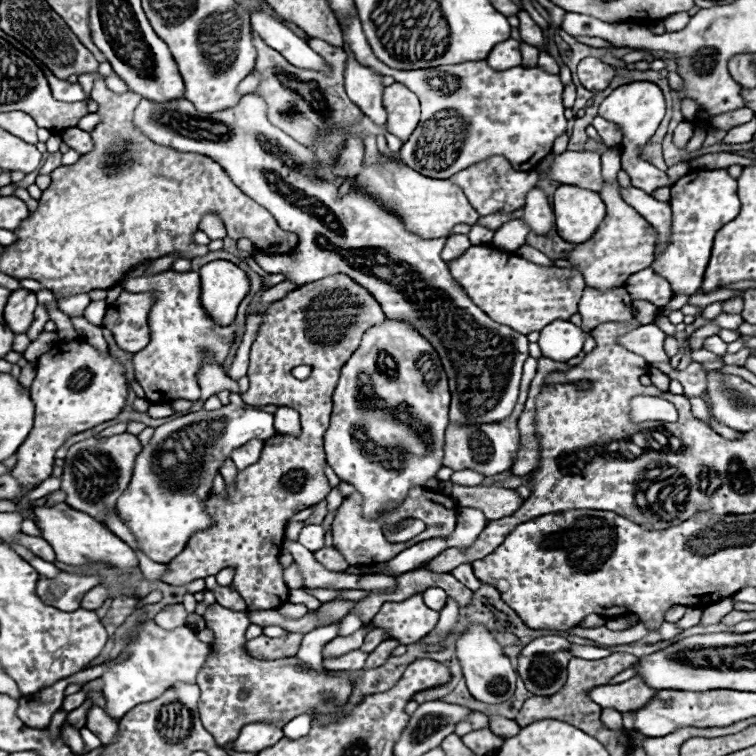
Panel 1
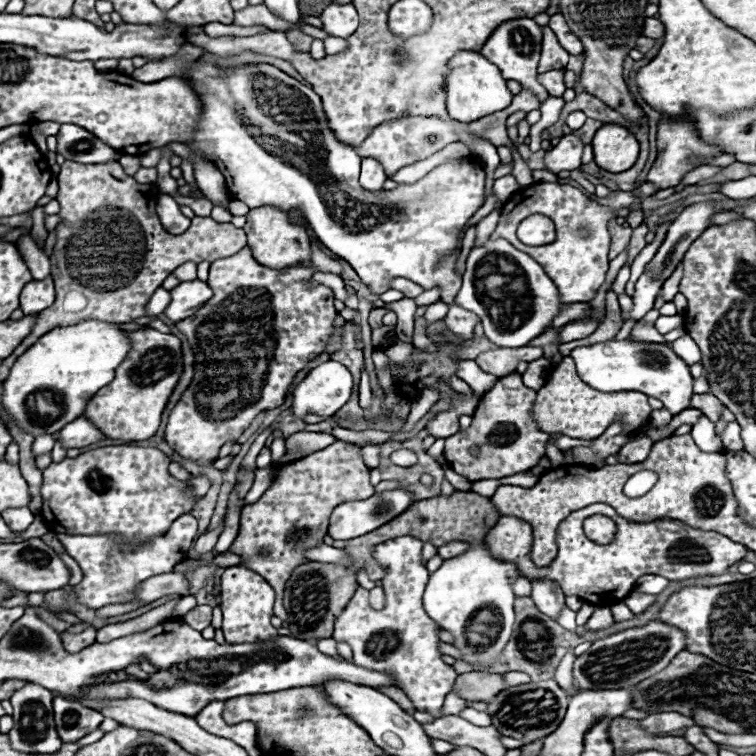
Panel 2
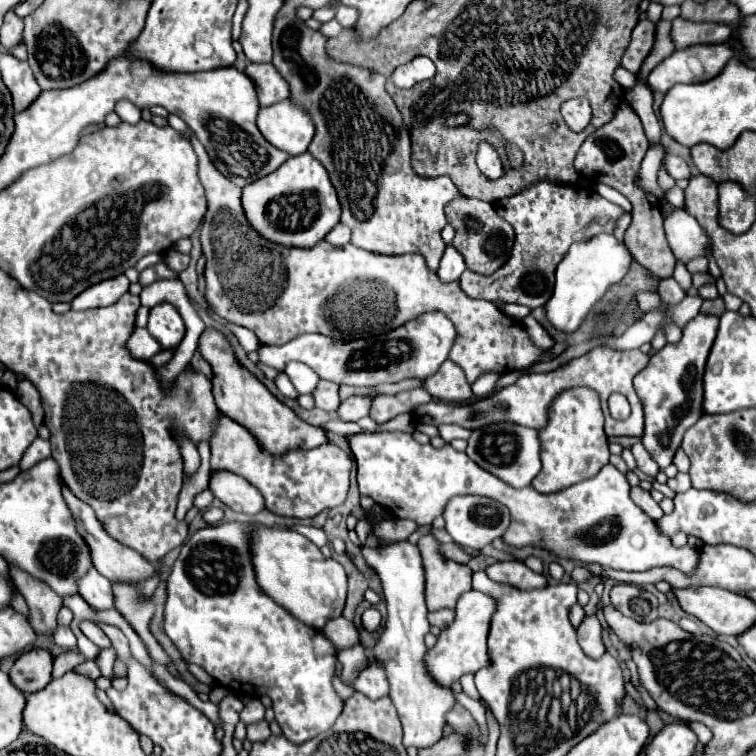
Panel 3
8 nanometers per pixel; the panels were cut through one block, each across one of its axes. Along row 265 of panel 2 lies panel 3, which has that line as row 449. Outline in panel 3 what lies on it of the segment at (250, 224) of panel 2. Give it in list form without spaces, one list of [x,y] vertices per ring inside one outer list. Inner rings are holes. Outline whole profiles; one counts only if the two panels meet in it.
[[[206,328],[204,334],[200,336],[198,348],[200,348],[202,356],[212,364],[212,370],[214,370],[212,384],[214,384],[216,406],[226,416],[230,416],[240,426],[244,426],[256,438],[256,442],[262,446],[262,450],[270,452],[272,456],[282,456],[290,450],[298,450],[298,448],[310,450],[328,442],[324,429],[300,420],[294,414],[294,410],[290,410],[286,404],[282,404],[278,398],[274,398],[270,394],[270,390],[256,376],[252,376],[246,368],[242,368],[238,364],[230,344],[218,330]]]

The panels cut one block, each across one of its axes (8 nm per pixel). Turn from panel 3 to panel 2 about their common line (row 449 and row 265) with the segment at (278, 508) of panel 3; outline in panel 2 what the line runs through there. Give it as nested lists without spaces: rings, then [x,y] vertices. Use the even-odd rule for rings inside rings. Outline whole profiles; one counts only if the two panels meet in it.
[[[311,242],[311,264],[311,267],[270,270],[252,258],[248,246],[234,256],[212,262],[208,286],[212,288],[214,296],[194,316],[176,324],[188,338],[196,362],[192,384],[182,392],[166,424],[166,442],[180,456],[196,462],[214,462],[224,442],[238,440],[260,412],[276,408],[284,402],[296,372],[324,350],[328,336],[334,330],[334,294],[324,284],[312,286],[312,275],[314,270],[341,275],[343,269],[341,261],[324,254],[316,242]]]

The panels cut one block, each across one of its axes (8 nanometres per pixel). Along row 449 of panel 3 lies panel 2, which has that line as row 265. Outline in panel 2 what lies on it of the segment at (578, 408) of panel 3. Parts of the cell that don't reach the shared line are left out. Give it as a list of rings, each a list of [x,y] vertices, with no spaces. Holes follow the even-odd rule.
[[[538,182],[526,188],[520,188],[512,194],[512,198],[502,206],[500,220],[496,224],[496,230],[490,234],[490,238],[506,238],[512,242],[518,250],[530,254],[554,280],[554,284],[560,290],[560,300],[564,304],[572,302],[590,302],[598,288],[604,284],[606,270],[608,270],[608,246],[610,246],[610,234],[606,230],[608,220],[612,216],[626,218],[629,208],[620,210],[608,210],[596,202],[592,202],[588,196],[584,196],[578,188],[566,186],[566,184],[548,184]],[[532,214],[544,214],[548,216],[556,226],[556,240],[546,246],[526,246],[516,238],[518,224],[532,216]],[[586,230],[588,236],[582,236],[580,232]]]

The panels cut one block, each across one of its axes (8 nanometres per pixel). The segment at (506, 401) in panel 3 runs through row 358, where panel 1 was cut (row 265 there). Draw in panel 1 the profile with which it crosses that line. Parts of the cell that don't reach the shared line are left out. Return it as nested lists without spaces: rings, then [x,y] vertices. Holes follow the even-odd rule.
[[[608,148],[602,154],[604,186],[598,192],[606,204],[606,218],[602,220],[602,224],[598,226],[596,234],[590,240],[574,246],[570,254],[566,254],[566,260],[584,274],[586,286],[596,290],[610,290],[610,288],[624,286],[630,274],[648,268],[654,260],[654,246],[658,234],[634,208],[630,208],[622,200],[618,172],[620,172],[620,152],[616,148]]]

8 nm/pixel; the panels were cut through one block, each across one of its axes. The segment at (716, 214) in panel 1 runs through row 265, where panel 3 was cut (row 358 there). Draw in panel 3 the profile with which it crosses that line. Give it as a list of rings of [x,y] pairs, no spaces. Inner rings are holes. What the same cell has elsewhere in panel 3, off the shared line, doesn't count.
[[[698,314],[684,326],[680,342],[666,344],[652,356],[650,364],[634,376],[634,388],[642,400],[646,418],[642,444],[662,470],[672,464],[672,458],[682,444],[684,432],[704,414],[704,368],[718,332],[718,320],[720,318],[714,314]]]

